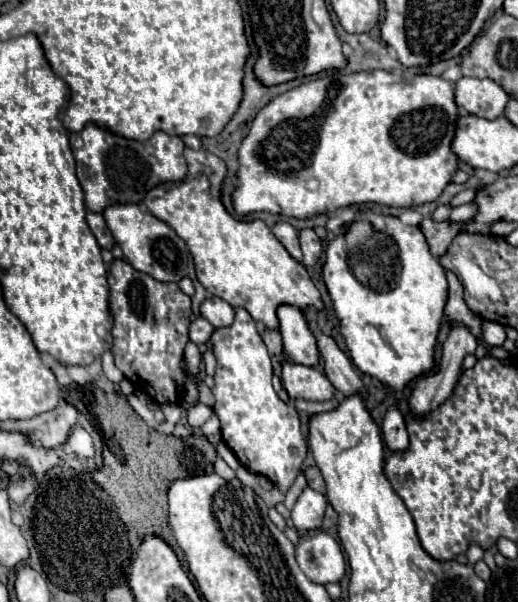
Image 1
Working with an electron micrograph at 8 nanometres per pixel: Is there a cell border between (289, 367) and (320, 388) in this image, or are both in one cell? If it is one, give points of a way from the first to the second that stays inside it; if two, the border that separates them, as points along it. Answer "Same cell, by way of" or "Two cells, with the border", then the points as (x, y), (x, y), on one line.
Same cell, by way of (290, 378), (303, 384)

